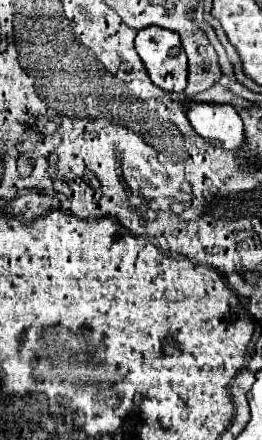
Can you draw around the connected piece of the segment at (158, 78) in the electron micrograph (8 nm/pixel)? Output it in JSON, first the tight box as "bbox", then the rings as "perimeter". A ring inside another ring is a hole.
{"bbox":[136,25,188,93],"perimeter":[[[154,25],[146,27],[138,31],[136,51],[154,85],[168,93],[184,93],[188,81],[188,59],[178,33]]]}

